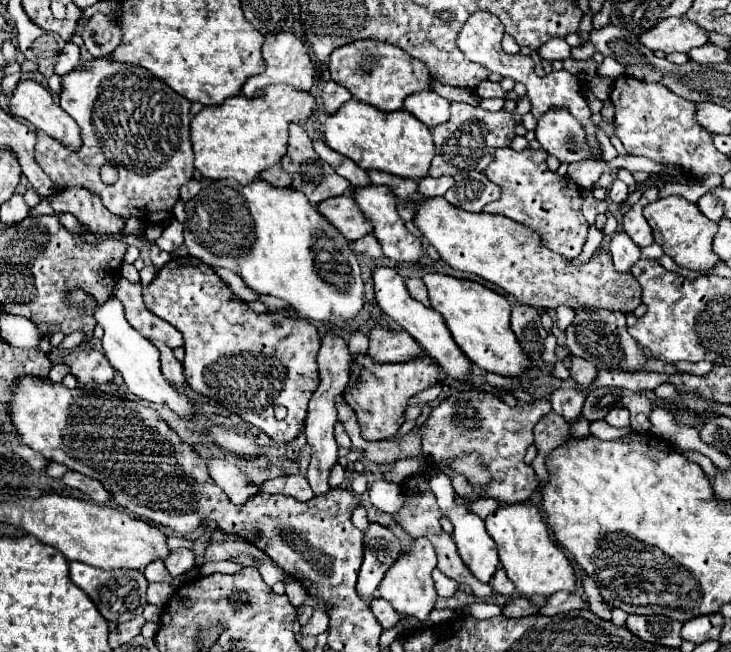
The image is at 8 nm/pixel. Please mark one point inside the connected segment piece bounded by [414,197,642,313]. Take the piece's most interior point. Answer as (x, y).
(496, 248)

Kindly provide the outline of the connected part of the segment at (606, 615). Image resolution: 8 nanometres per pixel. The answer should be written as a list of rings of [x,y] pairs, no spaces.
[[[582,575],[582,587],[588,597],[589,608],[601,619],[611,620],[611,611],[608,606],[603,603],[600,589],[592,579],[588,579],[586,575]]]

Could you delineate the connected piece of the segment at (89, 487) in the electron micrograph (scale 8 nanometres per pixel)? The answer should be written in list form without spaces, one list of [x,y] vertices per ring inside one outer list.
[[[66,473],[66,477],[62,479],[68,487],[78,489],[82,493],[86,493],[94,503],[98,505],[106,505],[106,501],[110,499],[110,493],[102,487],[102,483],[98,483],[96,479],[90,479],[86,475],[78,475],[78,473]]]

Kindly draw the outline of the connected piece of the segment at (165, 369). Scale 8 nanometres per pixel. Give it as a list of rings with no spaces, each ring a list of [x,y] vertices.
[[[154,341],[154,345],[160,349],[160,363],[162,363],[162,375],[178,389],[184,389],[186,387],[186,379],[182,375],[182,363],[174,357],[172,349],[166,347],[164,343],[160,341]]]

